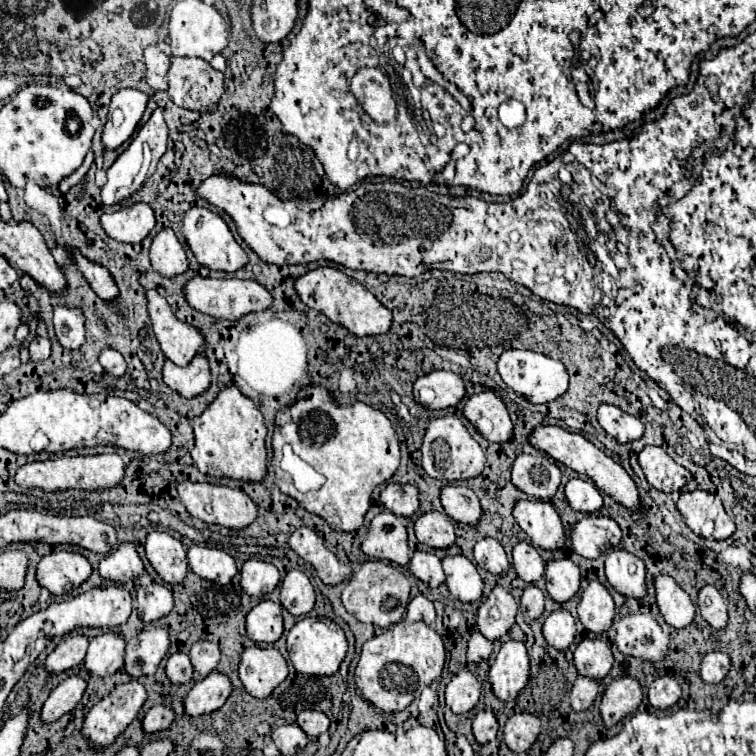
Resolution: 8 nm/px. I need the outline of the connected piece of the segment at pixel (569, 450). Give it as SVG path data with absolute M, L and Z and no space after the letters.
M536 426L530 434L528 434L528 442L546 452L548 456L552 456L556 462L564 464L566 468L570 470L576 470L580 474L586 474L588 478L594 480L594 484L606 492L610 498L614 498L618 504L626 506L628 510L632 512L642 512L642 500L640 500L640 492L638 492L638 486L636 482L628 476L628 472L618 464L614 462L610 456L606 456L600 448L596 448L590 440L586 440L582 434L576 434L576 432L568 432L560 426Z

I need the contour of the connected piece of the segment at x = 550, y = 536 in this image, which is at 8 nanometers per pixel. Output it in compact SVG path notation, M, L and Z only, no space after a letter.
M520 500L514 508L514 518L532 540L532 546L544 550L564 548L564 524L552 504L542 500Z

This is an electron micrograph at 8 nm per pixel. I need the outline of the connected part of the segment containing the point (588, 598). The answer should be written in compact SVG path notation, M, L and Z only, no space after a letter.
M592 580L588 584L578 604L578 616L582 626L594 634L602 634L612 626L614 600L604 584L600 584L598 580Z

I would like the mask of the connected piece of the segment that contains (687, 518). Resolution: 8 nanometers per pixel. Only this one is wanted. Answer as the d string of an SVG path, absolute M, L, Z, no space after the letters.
M704 490L682 492L680 500L676 502L676 508L680 510L686 526L694 534L700 534L700 528L706 520L714 522L714 532L712 532L714 540L724 540L724 538L732 536L732 532L736 530L734 522L724 512L722 502L716 496L712 496L710 492L704 492Z

